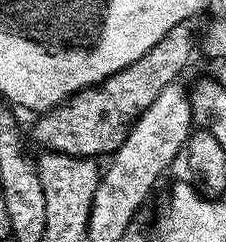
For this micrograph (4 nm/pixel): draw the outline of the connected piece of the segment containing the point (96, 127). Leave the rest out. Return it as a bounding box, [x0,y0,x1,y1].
[34,20,196,159]

